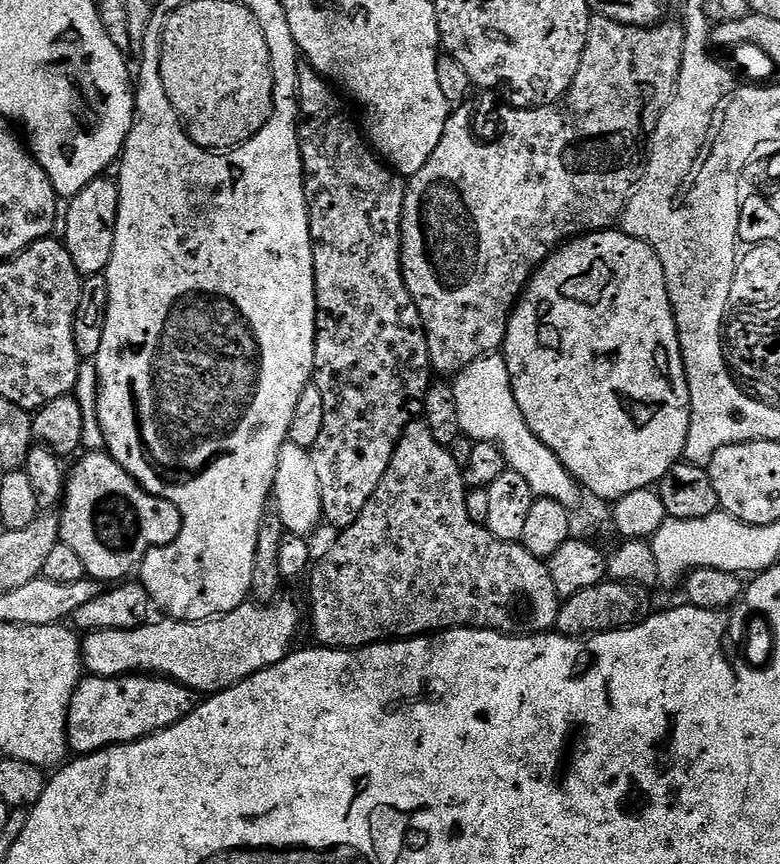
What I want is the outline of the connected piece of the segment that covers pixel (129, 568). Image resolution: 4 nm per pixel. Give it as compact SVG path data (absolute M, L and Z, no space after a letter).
M107 451L84 452L76 462L67 473L64 499L58 512L61 541L81 556L91 579L101 582L127 581L131 577L128 575L131 572L133 575L139 569L149 550L165 548L178 538L184 525L180 508L174 506L174 502L166 502L146 491L113 456L108 455Z

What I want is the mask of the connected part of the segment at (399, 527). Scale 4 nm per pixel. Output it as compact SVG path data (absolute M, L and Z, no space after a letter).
M417 418L411 424L406 426L406 430L402 434L402 438L398 442L398 446L394 450L394 454L390 458L390 466L386 466L386 474L382 474L382 482L378 482L378 490L370 498L370 502L366 502L366 506L362 510L362 514L358 514L358 522L354 522L350 527L343 529L339 533L340 536L336 540L336 544L332 544L328 548L328 553L324 557L319 557L318 563L311 569L310 581L312 580L312 632L316 635L315 643L326 648L339 648L341 650L355 650L357 648L367 648L369 644L382 644L390 640L403 640L414 636L427 636L445 631L450 628L485 628L486 630L494 630L501 632L507 636L539 636L542 632L551 632L555 629L556 619L560 613L560 605L562 597L558 594L558 590L554 590L554 578L550 578L550 570L547 563L540 560L534 554L530 554L530 550L526 550L523 544L514 540L503 540L502 538L494 538L494 534L488 532L485 525L478 522L470 522L470 514L466 514L466 498L468 492L464 482L464 473L462 471L461 461L452 457L453 453L447 448L443 448L434 438L434 434L430 434L430 426L424 424L423 419Z

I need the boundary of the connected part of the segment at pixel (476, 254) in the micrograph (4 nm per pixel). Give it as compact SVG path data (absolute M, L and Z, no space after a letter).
M592 16L588 21L588 37L586 38L586 46L582 54L582 62L578 66L578 74L574 78L574 82L570 86L570 90L565 94L562 100L556 101L555 104L546 104L543 108L514 108L511 106L503 106L504 108L496 108L493 112L488 112L484 116L484 104L475 98L469 98L459 105L449 115L446 122L446 130L442 130L442 142L438 142L438 147L434 149L434 154L430 154L430 162L426 162L426 166L422 166L422 170L418 170L418 174L410 177L406 184L404 194L404 213L402 214L402 222L400 223L400 266L404 269L404 281L408 287L410 298L414 302L414 306L418 306L418 314L424 323L424 333L426 334L426 342L428 343L428 357L432 363L433 373L442 375L444 378L455 377L457 372L462 371L466 366L470 366L476 360L480 360L483 356L496 354L504 347L504 339L508 333L508 319L512 316L512 310L516 307L516 301L520 299L522 293L527 289L529 280L532 279L532 273L560 247L569 238L579 238L589 232L603 232L611 229L612 224L621 219L625 208L628 207L628 200L636 191L637 184L644 177L644 166L646 163L646 133L650 126L655 126L660 121L660 115L664 112L669 102L676 91L676 83L680 77L680 67L682 66L682 54L684 53L684 29L679 23L668 24L669 22L661 22L654 28L635 28L633 24L619 24L618 22L610 22L610 18L602 18L601 16Z

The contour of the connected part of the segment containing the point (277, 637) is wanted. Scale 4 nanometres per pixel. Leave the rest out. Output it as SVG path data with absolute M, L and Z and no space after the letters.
M276 598L271 601L272 604L269 608L263 608L260 604L252 604L253 602L245 602L239 604L235 610L232 612L227 612L224 616L217 616L214 620L174 620L171 618L160 618L160 620L155 624L155 622L149 622L141 626L140 628L135 628L134 630L98 630L97 632L87 633L82 640L82 664L85 669L89 668L89 673L92 676L106 676L109 678L115 678L117 676L130 676L133 674L151 674L154 676L162 676L170 680L176 681L178 684L184 685L185 688L192 689L193 693L196 694L211 694L213 692L221 692L227 688L232 688L240 680L245 680L250 678L254 674L261 672L263 668L269 668L274 666L278 662L282 662L287 658L288 653L293 651L294 644L292 644L292 639L296 636L296 631L300 628L300 608L292 600L280 600L281 598Z

